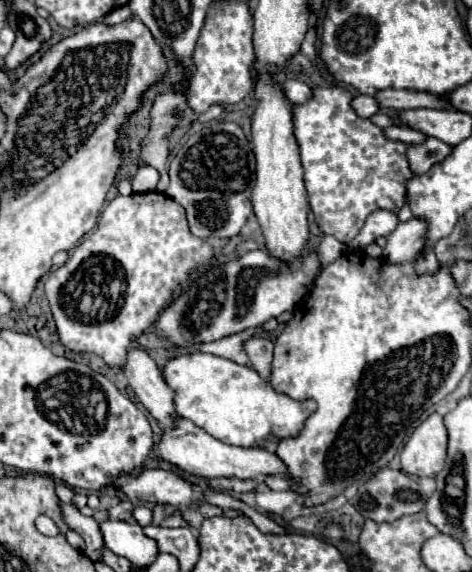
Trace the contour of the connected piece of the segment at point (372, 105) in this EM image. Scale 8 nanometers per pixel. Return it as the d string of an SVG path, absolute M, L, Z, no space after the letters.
M358 95L354 101L352 101L352 107L358 111L358 115L362 115L362 117L372 117L378 109L380 109L380 105L378 105L378 101L374 99L374 97L368 97L368 95Z

